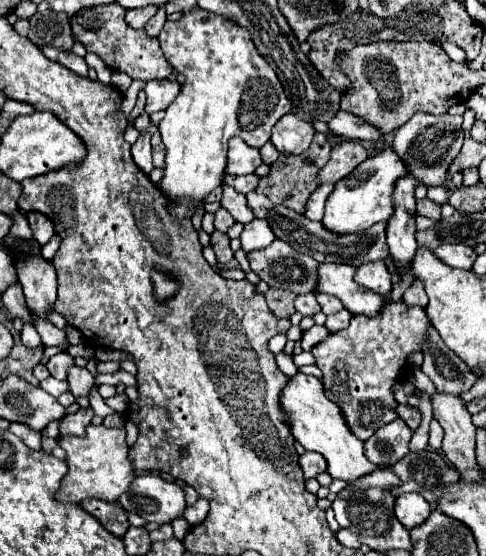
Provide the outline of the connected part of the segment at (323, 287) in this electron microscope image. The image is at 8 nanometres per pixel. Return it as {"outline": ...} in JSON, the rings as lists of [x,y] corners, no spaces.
{"outline":[[[345,263],[319,265],[317,291],[335,295],[353,315],[379,315],[379,309],[389,303],[387,295],[375,295],[375,291],[359,287],[353,281],[355,271],[355,267]]]}

